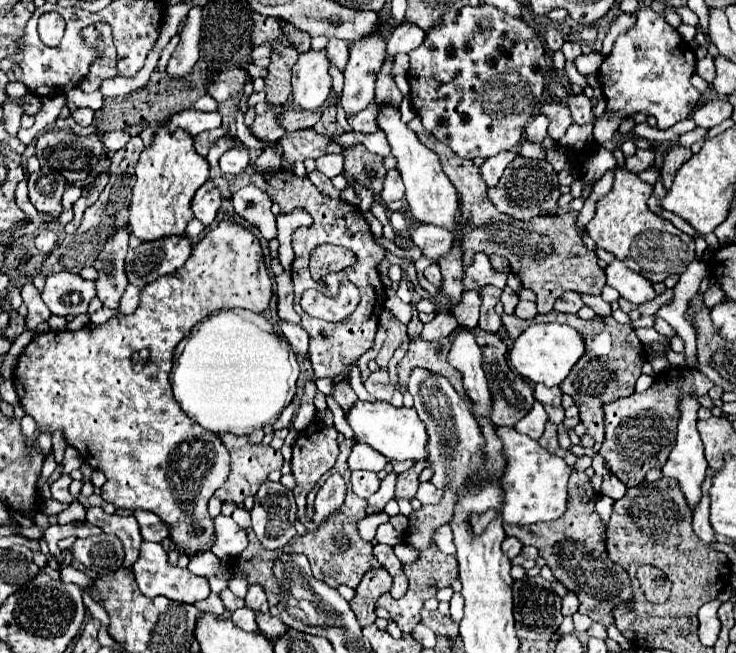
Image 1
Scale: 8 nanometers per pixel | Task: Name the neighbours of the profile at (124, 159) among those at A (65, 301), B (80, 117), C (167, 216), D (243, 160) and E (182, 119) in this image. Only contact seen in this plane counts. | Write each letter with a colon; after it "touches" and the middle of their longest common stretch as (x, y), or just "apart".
A: touches (67, 271)
B: apart
C: touches (131, 188)
D: apart
E: apart

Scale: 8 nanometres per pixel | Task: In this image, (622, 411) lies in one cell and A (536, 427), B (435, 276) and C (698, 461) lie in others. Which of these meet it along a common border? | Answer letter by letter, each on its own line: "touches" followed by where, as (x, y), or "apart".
A: apart
B: apart
C: touches (677, 428)

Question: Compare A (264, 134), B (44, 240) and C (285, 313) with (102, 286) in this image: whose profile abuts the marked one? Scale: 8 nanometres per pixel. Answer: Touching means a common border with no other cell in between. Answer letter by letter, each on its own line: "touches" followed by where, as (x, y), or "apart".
A: apart
B: apart
C: apart

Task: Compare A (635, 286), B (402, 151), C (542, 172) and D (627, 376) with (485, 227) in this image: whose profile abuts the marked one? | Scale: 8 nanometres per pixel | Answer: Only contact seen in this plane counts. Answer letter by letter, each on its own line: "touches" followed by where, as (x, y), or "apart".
A: touches (605, 276)
B: touches (439, 163)
C: touches (513, 216)
D: touches (545, 312)

